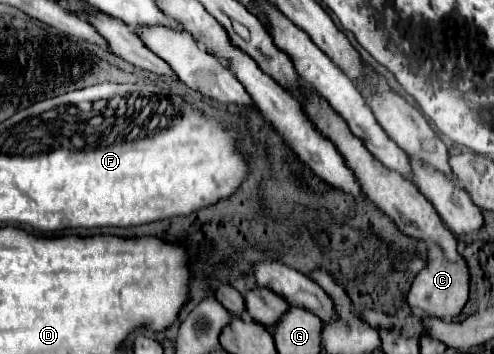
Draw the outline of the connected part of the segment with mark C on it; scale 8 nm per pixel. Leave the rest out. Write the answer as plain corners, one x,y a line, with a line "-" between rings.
304,104
304,108
306,108
306,114
310,116
310,120
314,120
314,126
320,128
320,132
336,144
338,152
344,154
344,160
356,172
356,178
360,180
364,194
386,216
390,216
394,220
394,224
398,226
400,232
426,244
426,252
428,252
426,264
412,282
412,288
408,292
408,304
416,310
426,312
428,316
456,318
466,304
466,302
462,302
462,296
466,298
470,294
468,264
456,250
456,236
450,232
450,228
446,228
446,224
442,222
442,218
438,216
434,206
420,194
420,190
414,184
410,184
408,180
398,176
398,172
388,172
388,168
382,168
382,164
378,164
378,160
374,160
374,156
370,156
370,152
362,144
362,140
358,140
346,128
346,122
342,122
338,118
338,114
334,114
330,104
326,104
326,108
310,108
310,104

